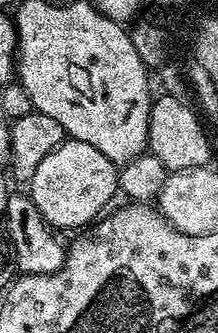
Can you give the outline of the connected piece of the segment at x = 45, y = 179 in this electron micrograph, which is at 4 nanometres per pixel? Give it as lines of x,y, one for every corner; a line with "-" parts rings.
69,138
35,166
35,174
27,181
27,194
50,228
81,228
84,224
92,225
110,207
113,195
118,195
118,171
118,165
112,164
107,154
99,154
87,142

